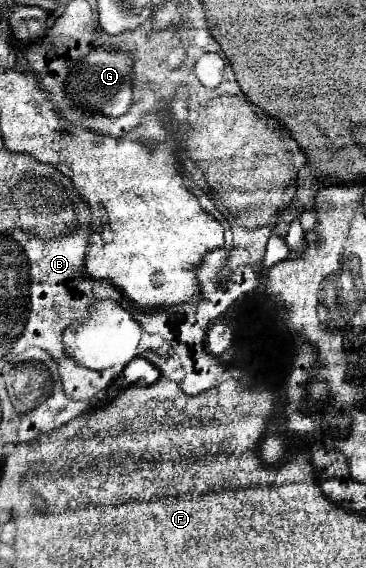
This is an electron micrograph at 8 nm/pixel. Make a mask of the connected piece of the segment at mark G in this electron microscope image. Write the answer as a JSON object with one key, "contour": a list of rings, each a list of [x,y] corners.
{"contour":[[[94,48],[72,72],[68,82],[68,94],[76,104],[92,106],[108,116],[122,116],[132,104],[132,84],[130,84],[132,58],[122,52],[110,52],[104,48]]]}

